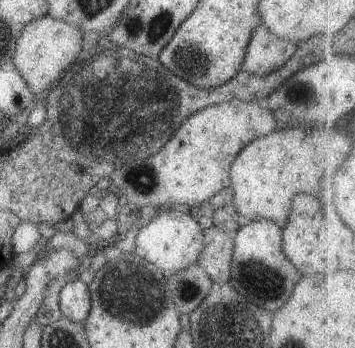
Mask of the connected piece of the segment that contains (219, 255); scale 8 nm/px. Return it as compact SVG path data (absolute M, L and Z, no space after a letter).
M216 226L202 230L203 249L196 261L197 265L208 275L209 281L228 282L234 241Z

